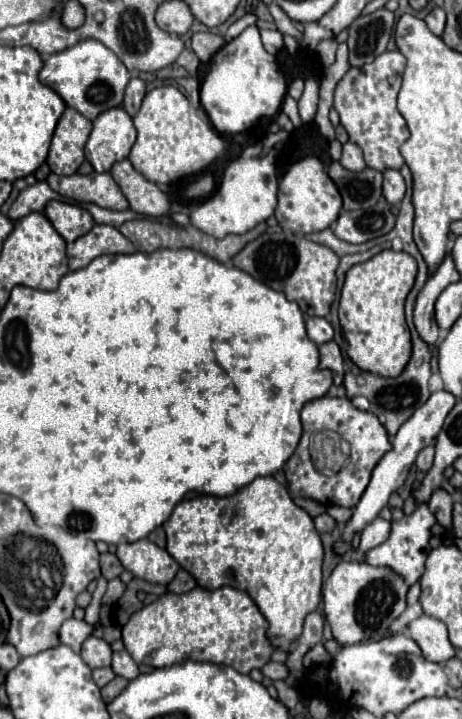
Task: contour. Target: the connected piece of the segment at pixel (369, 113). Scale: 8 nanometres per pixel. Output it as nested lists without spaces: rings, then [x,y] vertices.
[[[400,50],[384,52],[370,64],[360,68],[352,66],[334,90],[334,110],[340,114],[340,122],[346,128],[350,142],[358,144],[364,152],[366,164],[380,172],[390,168],[400,170],[404,166],[400,146],[408,140],[408,124],[396,108],[404,64],[406,58]]]

